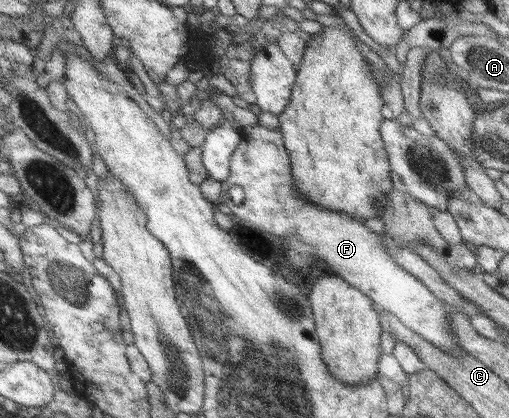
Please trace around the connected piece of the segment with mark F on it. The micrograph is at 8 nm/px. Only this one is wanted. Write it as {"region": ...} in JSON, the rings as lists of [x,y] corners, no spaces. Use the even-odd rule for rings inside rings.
{"region":[[[260,125],[245,130],[246,137],[233,155],[231,177],[223,183],[222,203],[230,207],[230,215],[241,216],[255,226],[271,232],[277,238],[299,238],[313,248],[331,273],[341,277],[353,288],[361,290],[372,300],[376,310],[385,310],[431,342],[435,348],[447,354],[459,354],[459,343],[449,329],[449,313],[444,302],[429,291],[425,283],[397,265],[383,245],[382,235],[369,230],[365,223],[349,217],[341,211],[323,209],[311,204],[297,192],[293,183],[291,161],[277,129],[269,130]],[[233,186],[241,186],[246,193],[244,201],[237,205],[229,196]]]}

